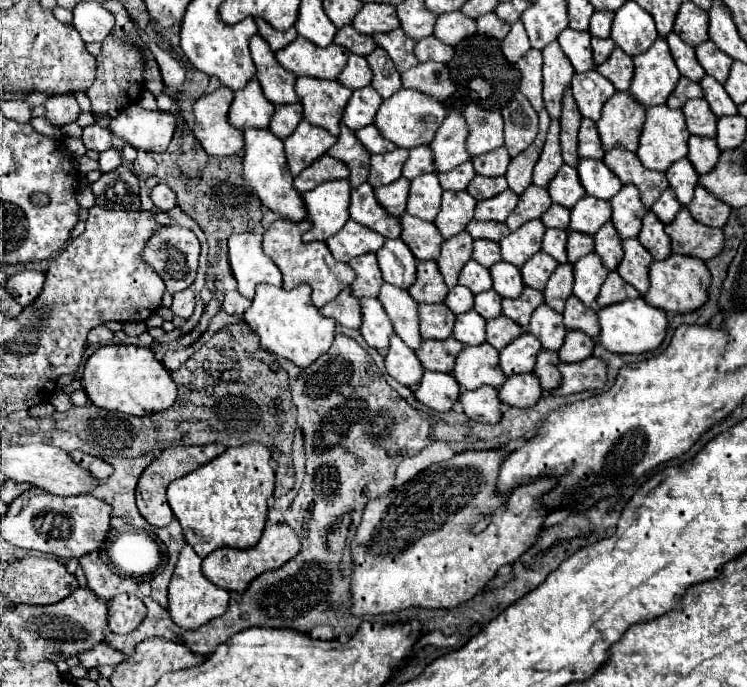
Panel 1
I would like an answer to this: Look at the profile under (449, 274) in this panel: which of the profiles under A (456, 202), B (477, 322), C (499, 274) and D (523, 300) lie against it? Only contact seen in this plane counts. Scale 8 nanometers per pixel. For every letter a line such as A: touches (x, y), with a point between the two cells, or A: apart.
A: touches (454, 234)
B: apart
C: apart
D: apart

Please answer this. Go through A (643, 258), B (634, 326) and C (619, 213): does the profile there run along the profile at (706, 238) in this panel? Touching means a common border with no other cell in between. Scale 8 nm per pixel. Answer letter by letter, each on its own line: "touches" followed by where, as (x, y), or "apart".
A: apart
B: apart
C: apart

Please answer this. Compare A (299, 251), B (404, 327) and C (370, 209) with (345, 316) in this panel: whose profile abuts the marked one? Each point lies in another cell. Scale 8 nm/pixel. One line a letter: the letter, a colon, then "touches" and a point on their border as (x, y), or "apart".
A: touches (334, 297)
B: apart
C: apart

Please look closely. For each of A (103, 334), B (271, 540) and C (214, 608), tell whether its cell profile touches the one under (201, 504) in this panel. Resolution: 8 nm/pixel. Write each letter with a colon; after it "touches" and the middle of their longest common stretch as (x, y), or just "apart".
A: apart
B: touches (235, 546)
C: touches (193, 549)

